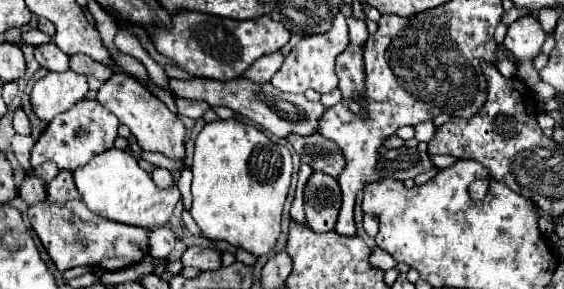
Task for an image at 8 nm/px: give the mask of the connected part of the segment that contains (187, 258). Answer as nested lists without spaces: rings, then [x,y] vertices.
[[[187,247],[181,257],[183,267],[195,267],[199,271],[219,269],[221,267],[221,253],[209,247]]]

